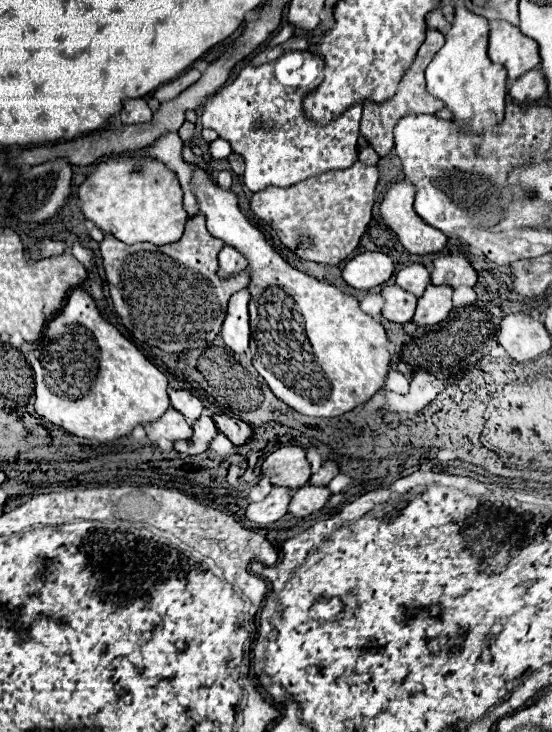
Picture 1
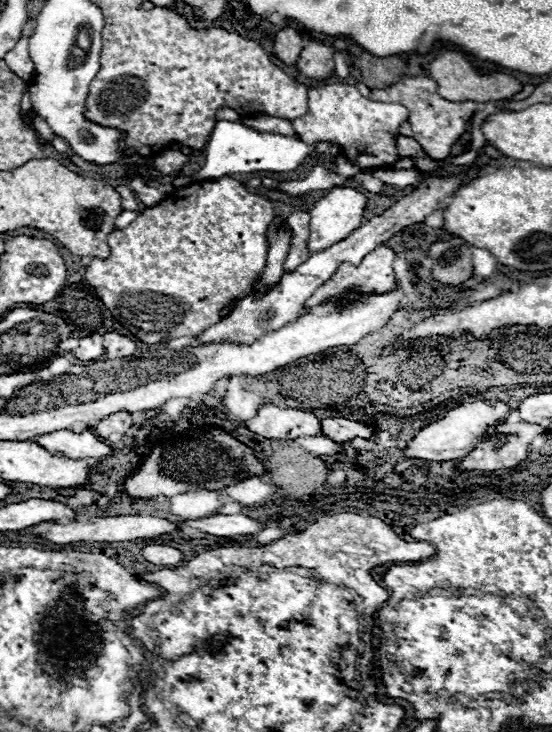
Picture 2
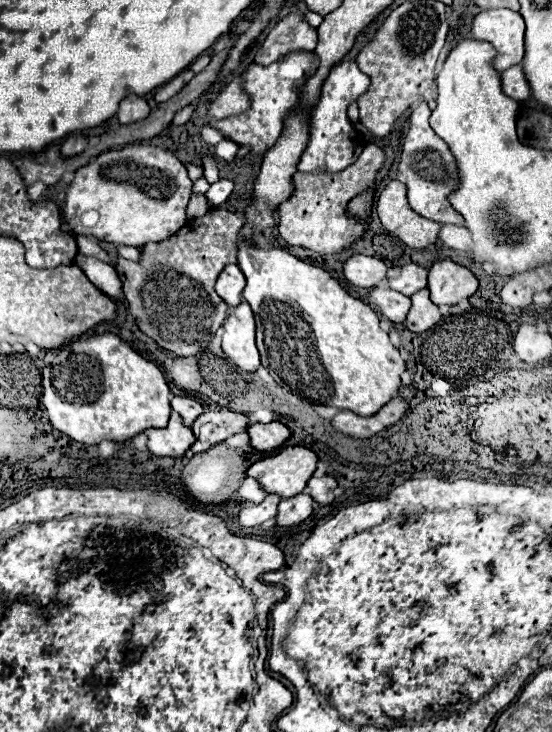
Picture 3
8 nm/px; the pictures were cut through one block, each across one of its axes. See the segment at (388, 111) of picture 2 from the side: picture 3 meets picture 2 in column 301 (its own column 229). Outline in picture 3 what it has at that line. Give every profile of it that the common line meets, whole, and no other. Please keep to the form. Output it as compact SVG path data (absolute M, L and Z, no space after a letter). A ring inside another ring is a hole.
M252 64L248 68L248 72L244 74L244 90L250 94L252 106L244 114L228 116L228 118L222 118L216 122L208 122L208 126L222 130L228 140L232 140L240 146L252 146L250 148L252 156L262 156L266 150L270 150L270 146L274 146L274 142L282 134L284 116L298 102L298 90L302 84L292 84L292 80L288 80L288 78L278 78L274 72L274 70L278 70L278 66L280 64L270 64L270 66Z

